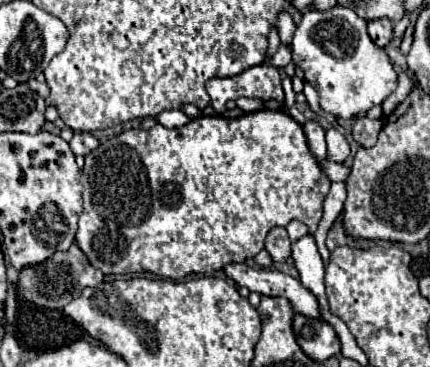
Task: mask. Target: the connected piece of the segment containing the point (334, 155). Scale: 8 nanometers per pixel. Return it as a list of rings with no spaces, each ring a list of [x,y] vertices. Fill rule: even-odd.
[[[334,128],[326,130],[326,144],[328,144],[328,160],[330,162],[344,162],[348,158],[350,146],[338,130],[334,130]]]

